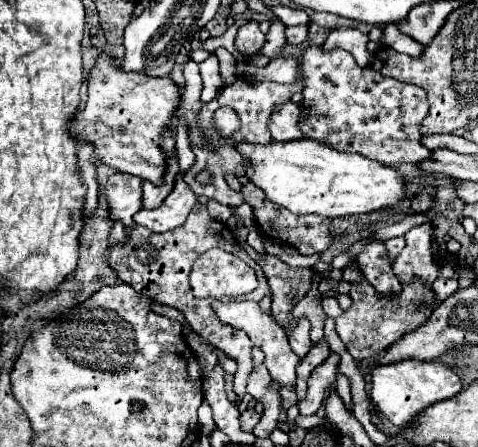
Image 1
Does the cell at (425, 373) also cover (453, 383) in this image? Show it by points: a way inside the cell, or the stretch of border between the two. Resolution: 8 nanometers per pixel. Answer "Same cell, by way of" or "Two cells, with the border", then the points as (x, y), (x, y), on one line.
Same cell, by way of (439, 380)

